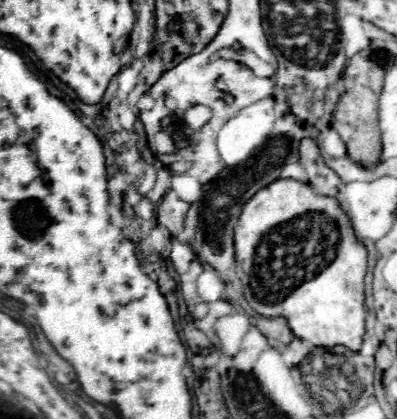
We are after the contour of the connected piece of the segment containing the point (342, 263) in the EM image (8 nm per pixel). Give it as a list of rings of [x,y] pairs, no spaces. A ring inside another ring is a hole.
[[[276,179],[252,195],[234,231],[236,261],[244,269],[244,289],[250,307],[264,317],[284,317],[292,333],[316,347],[344,345],[360,351],[364,335],[364,275],[366,247],[356,239],[348,215],[334,197],[316,193],[308,183]]]

